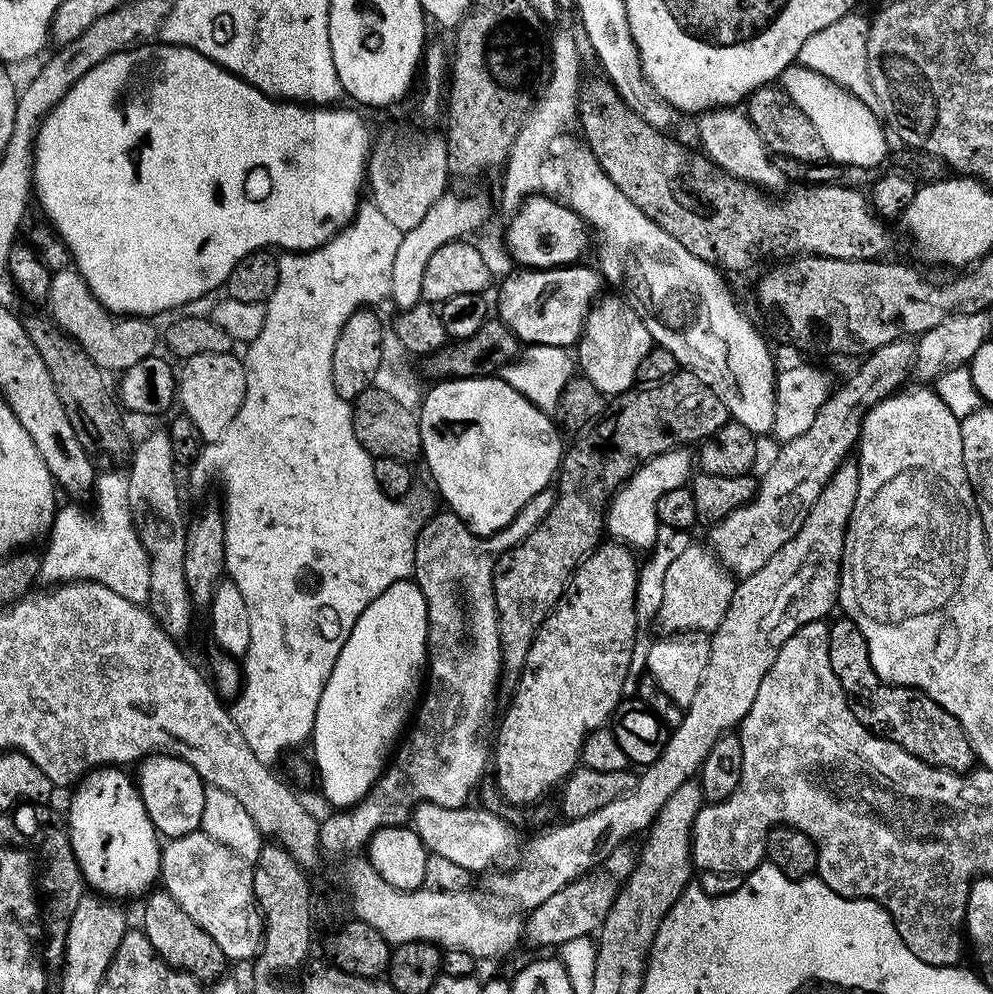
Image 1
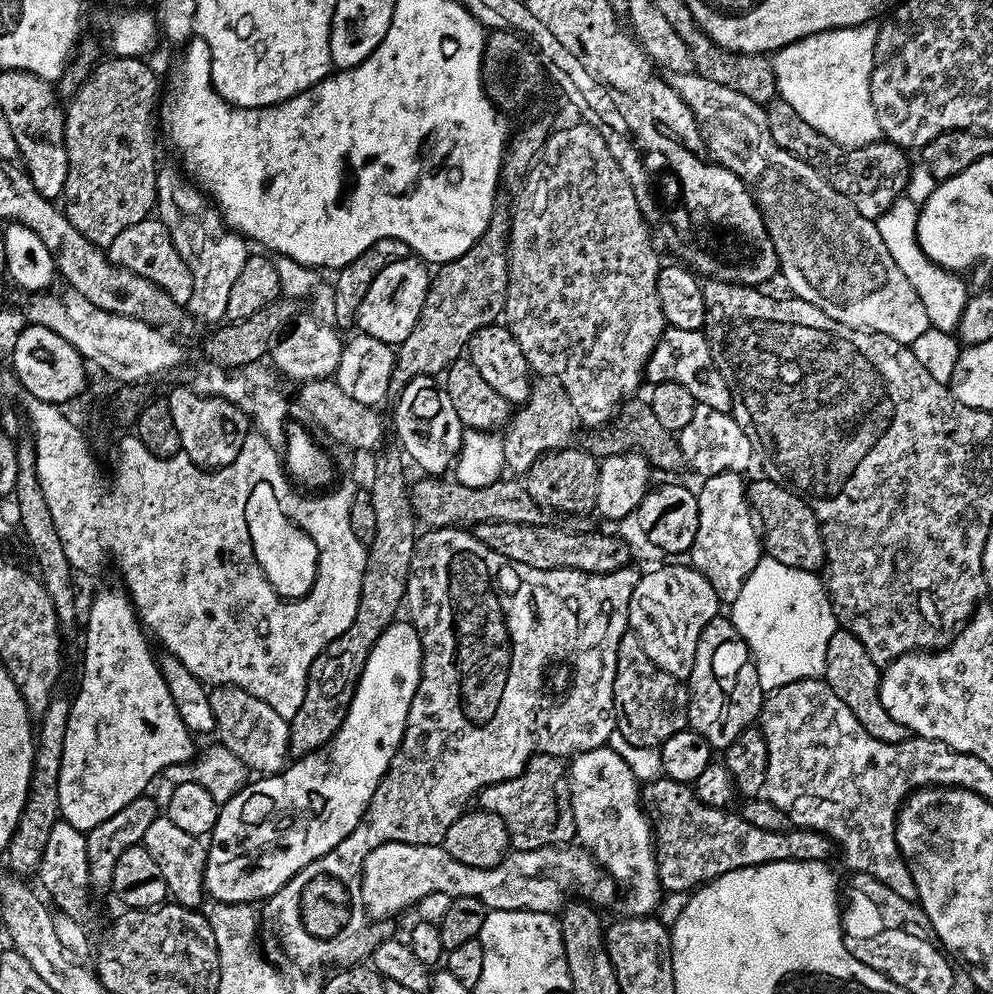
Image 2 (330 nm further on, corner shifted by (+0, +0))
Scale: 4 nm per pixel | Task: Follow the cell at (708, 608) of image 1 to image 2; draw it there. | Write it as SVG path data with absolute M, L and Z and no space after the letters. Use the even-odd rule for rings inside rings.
M719 472L698 488L698 534L692 543L690 564L714 586L722 602L738 598L746 578L762 558L762 536L748 503L744 479L739 472Z

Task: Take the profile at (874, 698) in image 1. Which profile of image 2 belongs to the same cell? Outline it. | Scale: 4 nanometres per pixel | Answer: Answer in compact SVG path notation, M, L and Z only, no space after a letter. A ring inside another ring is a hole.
M837 627L835 634L832 635L826 646L826 658L828 664L824 668L823 679L828 681L834 694L838 694L838 698L842 698L842 702L846 702L846 706L850 706L850 714L854 714L854 718L858 718L858 722L862 722L862 730L866 730L866 734L887 744L900 744L909 739L908 728L902 726L902 722L894 722L894 718L890 718L890 714L886 714L886 706L882 706L880 701L882 670L871 660L870 654L866 654L866 646L862 646L862 642L858 642L858 638L854 638L854 634Z

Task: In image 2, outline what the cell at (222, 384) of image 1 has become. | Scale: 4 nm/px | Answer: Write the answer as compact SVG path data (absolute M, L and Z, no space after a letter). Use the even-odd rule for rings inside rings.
M191 386L174 389L172 393L167 393L166 399L174 418L174 427L178 430L183 455L205 470L224 468L238 458L238 450L242 450L242 442L246 442L250 431L250 421L241 408L218 396L196 392Z

